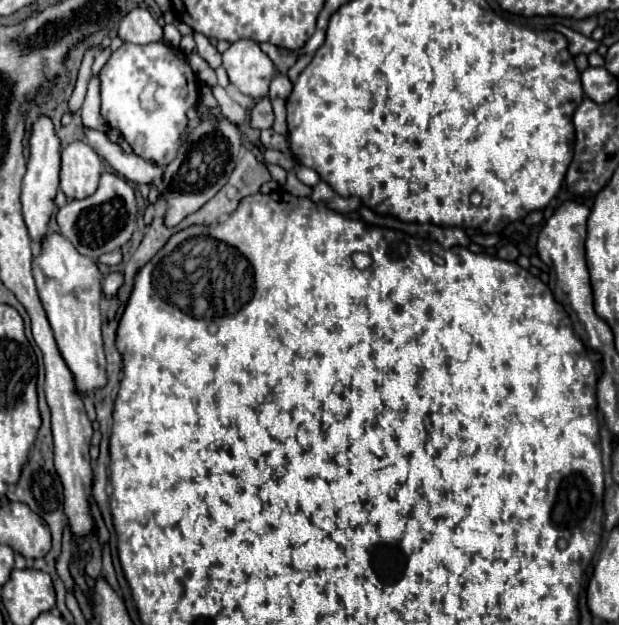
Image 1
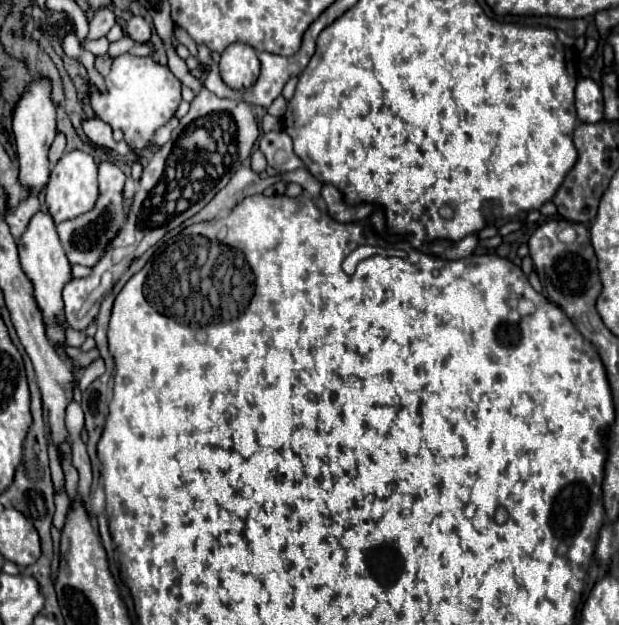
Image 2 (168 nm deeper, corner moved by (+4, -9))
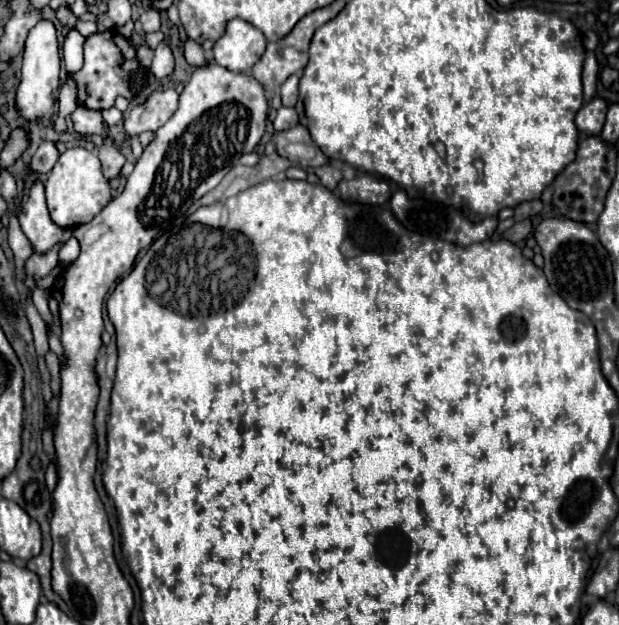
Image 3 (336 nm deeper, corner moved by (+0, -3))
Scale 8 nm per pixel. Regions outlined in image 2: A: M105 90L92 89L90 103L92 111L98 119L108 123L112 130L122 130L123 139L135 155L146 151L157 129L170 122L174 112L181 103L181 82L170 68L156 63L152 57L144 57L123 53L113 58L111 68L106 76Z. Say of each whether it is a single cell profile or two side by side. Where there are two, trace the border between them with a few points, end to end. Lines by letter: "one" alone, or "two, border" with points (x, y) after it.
A: one

